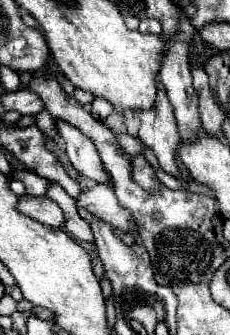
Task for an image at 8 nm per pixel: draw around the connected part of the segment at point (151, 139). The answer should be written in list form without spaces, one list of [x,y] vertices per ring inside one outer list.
[[[160,82],[156,84],[156,102],[148,110],[134,110],[134,118],[140,122],[138,138],[154,150],[160,166],[164,172],[178,176],[180,170],[176,166],[176,144],[180,142],[178,126],[174,118],[172,104],[168,102],[168,96],[164,92],[164,86]]]

